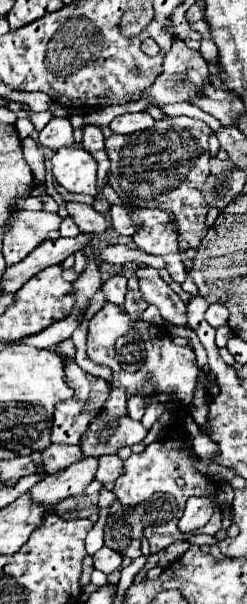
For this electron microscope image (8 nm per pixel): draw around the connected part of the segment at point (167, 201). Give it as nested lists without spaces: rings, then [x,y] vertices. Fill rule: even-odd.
[[[167,115],[161,121],[157,121],[155,127],[157,127],[155,131],[133,133],[125,137],[111,135],[109,139],[105,139],[105,153],[109,155],[109,161],[111,161],[107,181],[123,201],[135,207],[157,207],[157,209],[171,211],[175,215],[175,223],[179,225],[179,237],[185,239],[191,249],[199,249],[203,233],[205,233],[205,217],[209,211],[209,207],[203,207],[201,187],[209,175],[211,155],[209,155],[207,139],[213,131],[203,121],[197,121],[191,117],[167,117]]]

